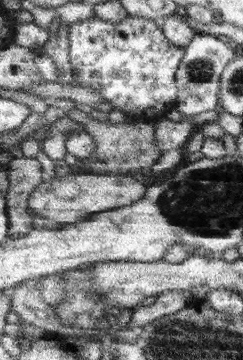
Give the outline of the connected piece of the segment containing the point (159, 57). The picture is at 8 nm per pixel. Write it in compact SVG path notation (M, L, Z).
M129 16L113 22L94 17L69 26L70 57L81 89L95 88L105 103L135 120L156 123L165 118L166 111L176 108L177 72L185 48L168 39L160 21Z

